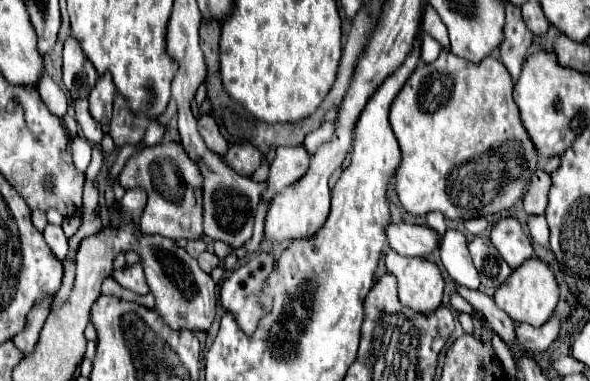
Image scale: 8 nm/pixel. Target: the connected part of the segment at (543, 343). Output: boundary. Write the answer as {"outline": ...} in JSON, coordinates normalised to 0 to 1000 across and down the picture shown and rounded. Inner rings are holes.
{"outline":[[[936,827],[919,858],[902,858],[895,848],[881,848],[875,853],[875,885],[881,885],[881,906],[888,906],[888,916],[895,921],[925,921],[949,879],[949,858],[953,858],[953,837],[946,827]]]}

